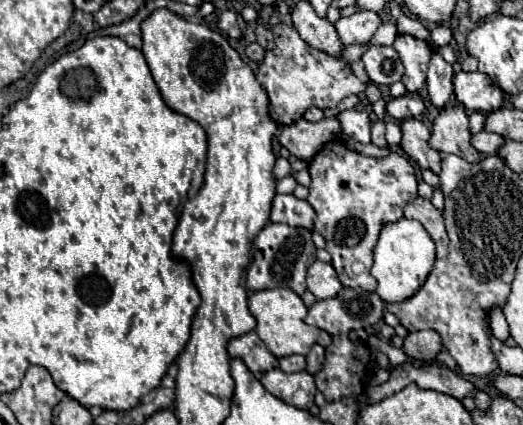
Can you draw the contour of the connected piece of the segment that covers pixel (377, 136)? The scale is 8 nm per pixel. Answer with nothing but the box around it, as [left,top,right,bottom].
[371,122,389,148]

